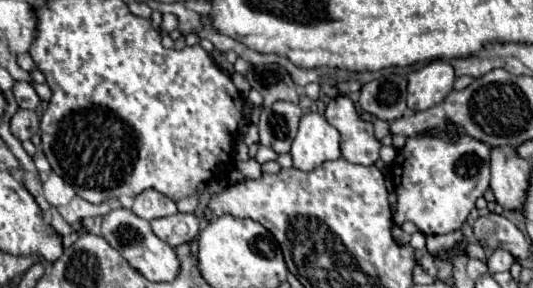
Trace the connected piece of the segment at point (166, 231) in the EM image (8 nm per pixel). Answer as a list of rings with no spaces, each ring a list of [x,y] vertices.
[[[177,213],[171,217],[161,217],[151,221],[151,229],[155,235],[169,243],[171,247],[177,247],[181,243],[189,243],[199,233],[199,217],[195,213]]]

